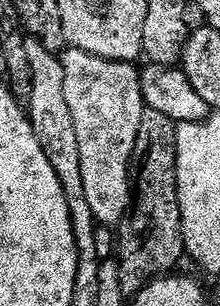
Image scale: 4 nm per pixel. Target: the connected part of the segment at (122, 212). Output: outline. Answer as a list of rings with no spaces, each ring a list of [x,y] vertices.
[[[67,48],[62,51],[60,57],[64,68],[64,97],[68,99],[68,109],[72,111],[72,120],[76,124],[76,140],[80,140],[80,173],[84,175],[84,193],[88,195],[88,204],[92,207],[95,223],[98,226],[116,228],[122,223],[130,207],[130,157],[136,148],[136,132],[140,132],[140,116],[144,116],[148,108],[142,95],[142,76],[137,65],[116,60],[104,60],[100,56],[92,56],[83,50]]]

